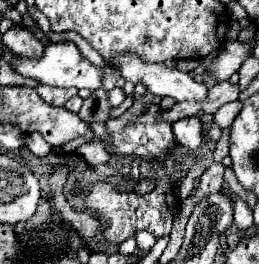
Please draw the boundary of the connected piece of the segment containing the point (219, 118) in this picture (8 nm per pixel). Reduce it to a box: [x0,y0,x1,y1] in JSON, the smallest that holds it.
[214,100,242,128]

